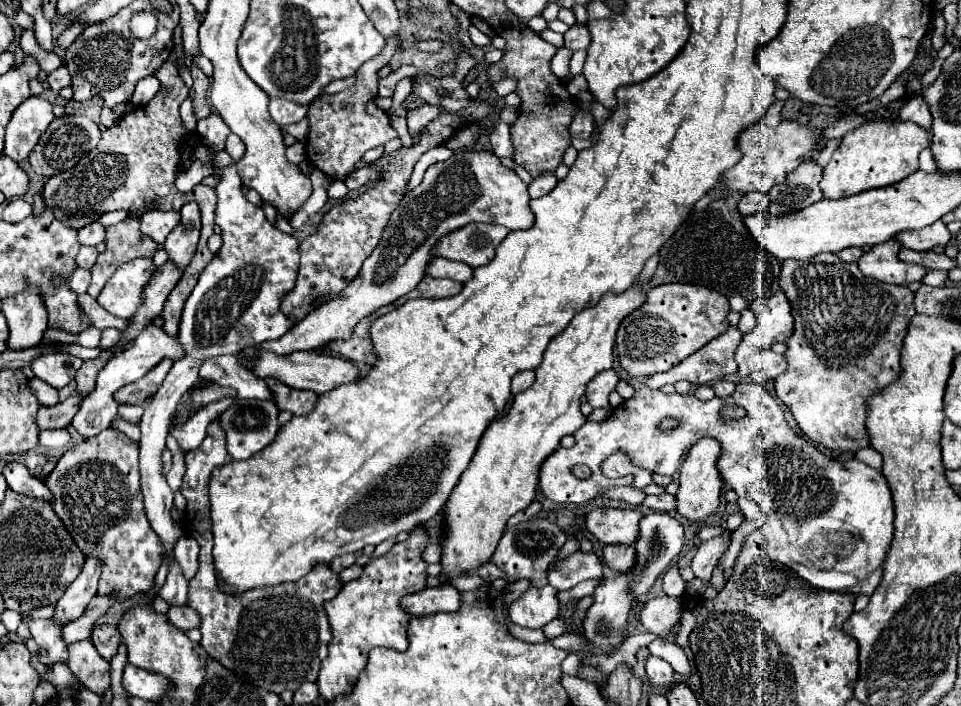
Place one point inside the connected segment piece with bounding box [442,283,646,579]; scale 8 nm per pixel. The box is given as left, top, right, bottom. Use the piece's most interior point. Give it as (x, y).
(502, 478)

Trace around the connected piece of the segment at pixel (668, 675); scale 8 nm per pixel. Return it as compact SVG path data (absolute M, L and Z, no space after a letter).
M648 657L646 661L646 675L656 689L672 689L676 685L676 671L670 667L668 661L658 657Z

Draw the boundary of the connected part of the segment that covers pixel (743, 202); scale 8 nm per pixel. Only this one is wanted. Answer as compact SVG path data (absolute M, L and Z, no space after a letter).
M748 193L740 199L738 203L738 211L742 217L750 217L750 215L756 215L756 213L764 213L768 211L768 197L764 193Z

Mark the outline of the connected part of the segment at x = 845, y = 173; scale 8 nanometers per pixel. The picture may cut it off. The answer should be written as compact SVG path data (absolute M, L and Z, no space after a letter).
M864 121L842 137L830 163L824 167L820 181L824 197L850 197L852 193L862 193L864 189L902 181L918 169L918 155L924 147L930 147L930 133L912 121Z

